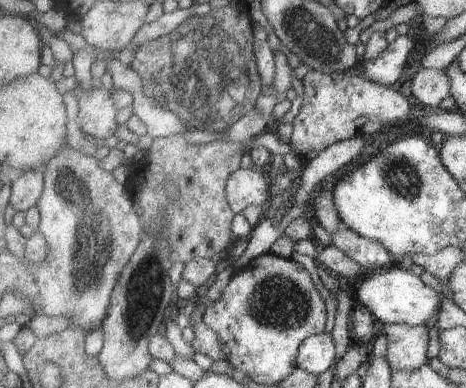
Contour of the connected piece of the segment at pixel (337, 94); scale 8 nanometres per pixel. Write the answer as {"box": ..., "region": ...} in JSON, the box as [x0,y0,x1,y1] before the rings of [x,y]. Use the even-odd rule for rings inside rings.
{"box":[290,70,416,169],"region":[[[309,70],[302,80],[304,97],[300,111],[292,121],[290,146],[303,169],[330,145],[360,134],[361,127],[369,121],[405,123],[409,119],[408,113],[413,113],[411,109],[416,105],[413,99],[401,95],[390,86],[369,81],[357,70],[332,74]]]}

